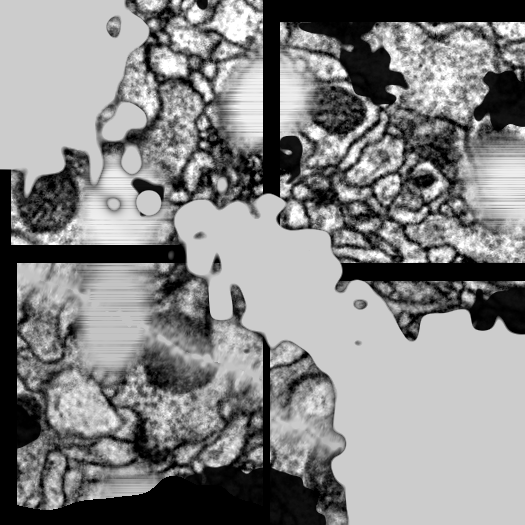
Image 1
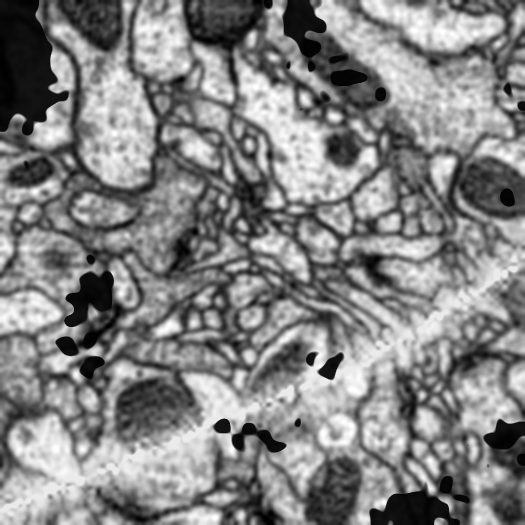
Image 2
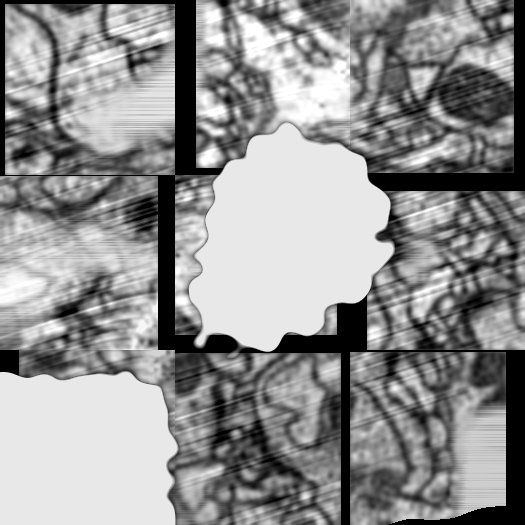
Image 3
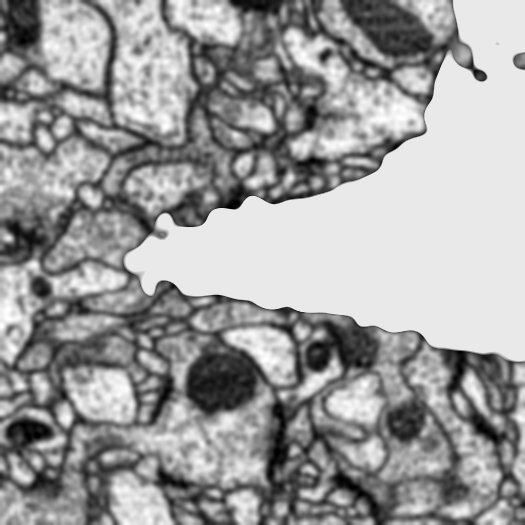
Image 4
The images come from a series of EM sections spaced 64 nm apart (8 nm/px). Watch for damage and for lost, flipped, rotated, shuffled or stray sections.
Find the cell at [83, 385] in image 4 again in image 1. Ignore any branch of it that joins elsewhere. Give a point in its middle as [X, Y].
[74, 404]

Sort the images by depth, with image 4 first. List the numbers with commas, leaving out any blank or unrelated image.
4, 3, 2, 1

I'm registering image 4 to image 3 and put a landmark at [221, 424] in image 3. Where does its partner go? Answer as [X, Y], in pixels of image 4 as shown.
[280, 440]

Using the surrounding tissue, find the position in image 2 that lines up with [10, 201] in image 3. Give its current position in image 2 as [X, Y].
[36, 226]

